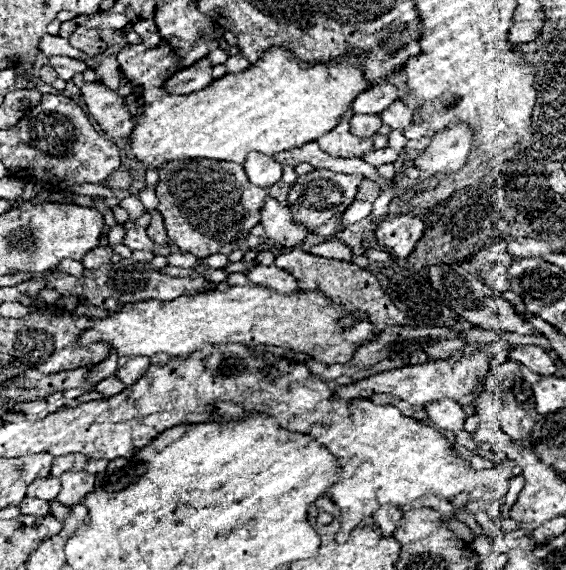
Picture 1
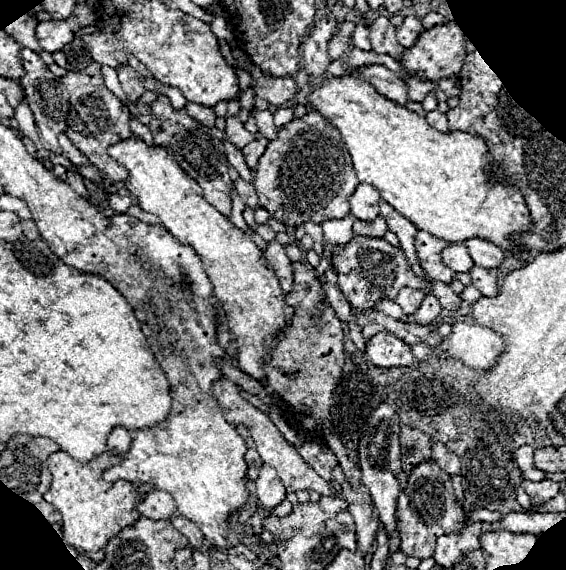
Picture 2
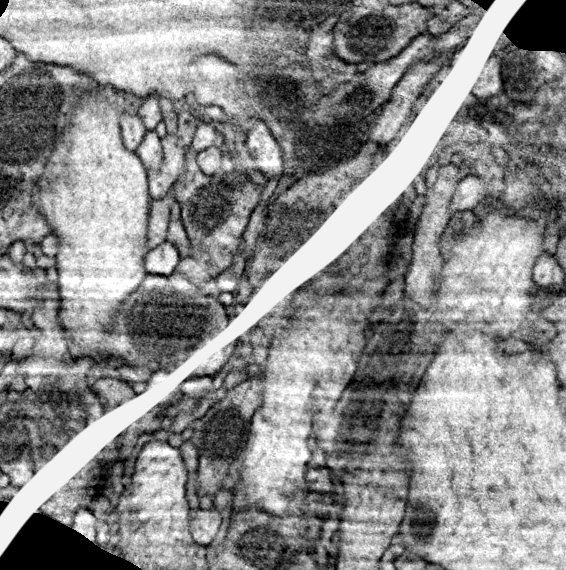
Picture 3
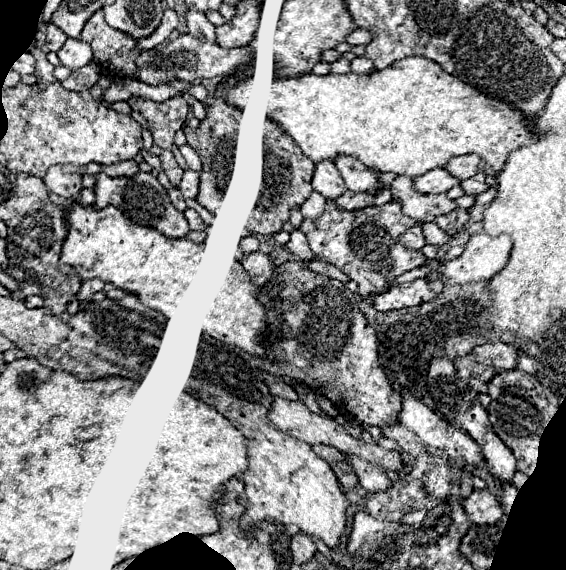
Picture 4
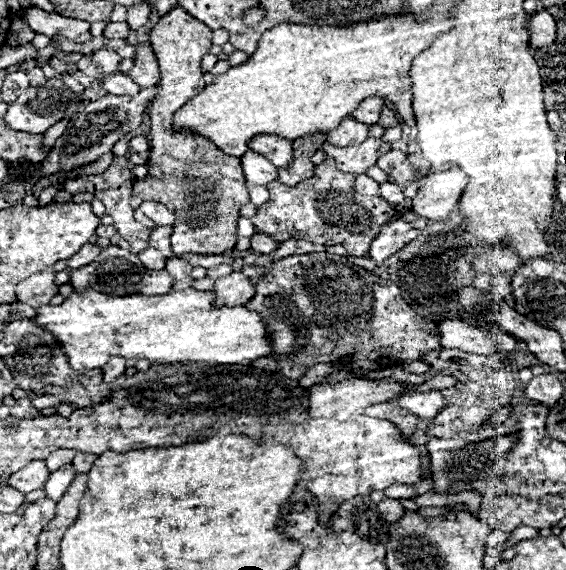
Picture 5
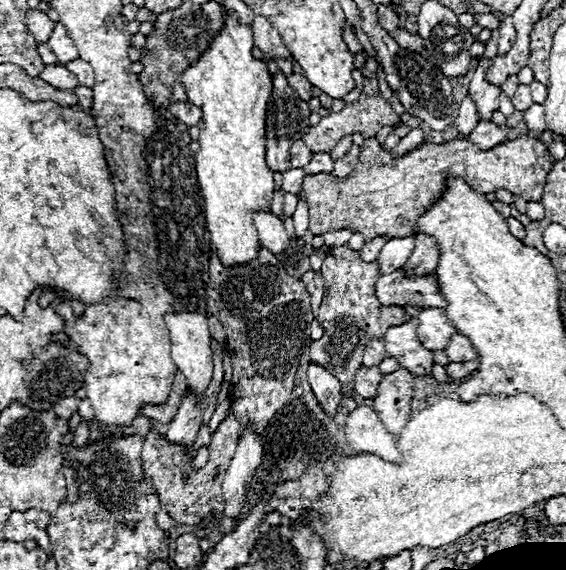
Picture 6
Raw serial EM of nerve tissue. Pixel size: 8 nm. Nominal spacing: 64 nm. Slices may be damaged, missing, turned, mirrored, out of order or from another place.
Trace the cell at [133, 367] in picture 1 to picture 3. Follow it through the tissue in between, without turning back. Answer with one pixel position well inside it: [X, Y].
[319, 481]

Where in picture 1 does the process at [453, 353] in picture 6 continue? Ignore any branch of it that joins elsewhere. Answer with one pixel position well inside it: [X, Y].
[375, 101]

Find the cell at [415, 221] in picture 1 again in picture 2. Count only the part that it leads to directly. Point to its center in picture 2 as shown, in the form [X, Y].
[385, 351]

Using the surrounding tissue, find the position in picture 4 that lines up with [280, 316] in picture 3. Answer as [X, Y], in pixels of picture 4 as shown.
[269, 275]

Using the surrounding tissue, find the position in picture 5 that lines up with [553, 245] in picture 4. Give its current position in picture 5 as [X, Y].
[495, 140]

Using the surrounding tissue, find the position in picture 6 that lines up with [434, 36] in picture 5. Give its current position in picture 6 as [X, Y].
[553, 407]

